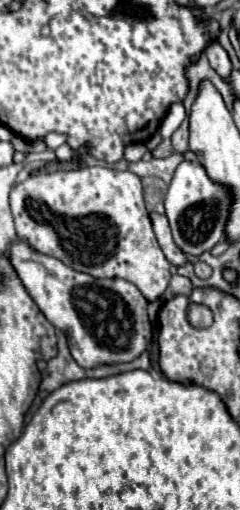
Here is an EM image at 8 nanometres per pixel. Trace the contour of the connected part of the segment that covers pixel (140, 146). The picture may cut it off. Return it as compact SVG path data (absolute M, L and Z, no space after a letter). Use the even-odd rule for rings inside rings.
M130 143L125 149L124 159L128 162L139 161L147 151L145 143Z

